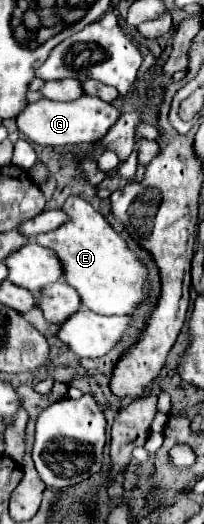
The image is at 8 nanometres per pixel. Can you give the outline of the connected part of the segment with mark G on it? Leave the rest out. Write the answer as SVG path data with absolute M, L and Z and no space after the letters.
M84 95L80 101L72 101L72 103L56 103L50 99L30 103L28 109L24 109L16 117L16 123L18 123L20 133L30 143L58 149L58 147L66 147L66 145L94 143L96 139L100 139L108 133L108 129L116 123L118 117L120 117L120 111L114 109L110 103L102 101L100 97Z

